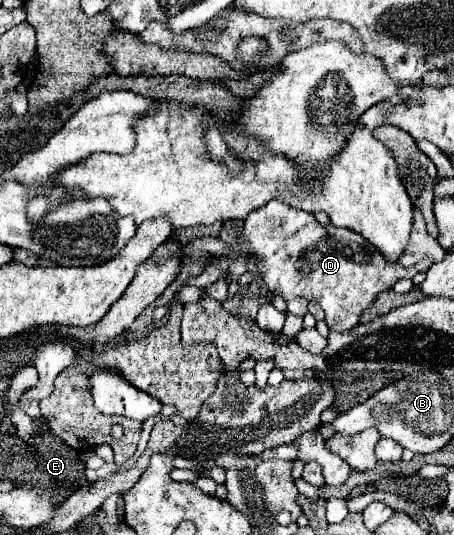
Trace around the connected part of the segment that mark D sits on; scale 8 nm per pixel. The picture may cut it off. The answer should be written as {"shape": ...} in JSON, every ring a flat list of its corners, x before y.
{"shape":[[278,199,268,201,244,219,238,243,244,255,256,259,256,271,270,293,286,301,304,297,320,305,330,331,352,329,378,293,392,289,400,279,412,279,416,271,426,271,432,265,422,261,416,267,404,269,400,263,388,263,362,235,344,227,324,227,312,213,288,207]]}

